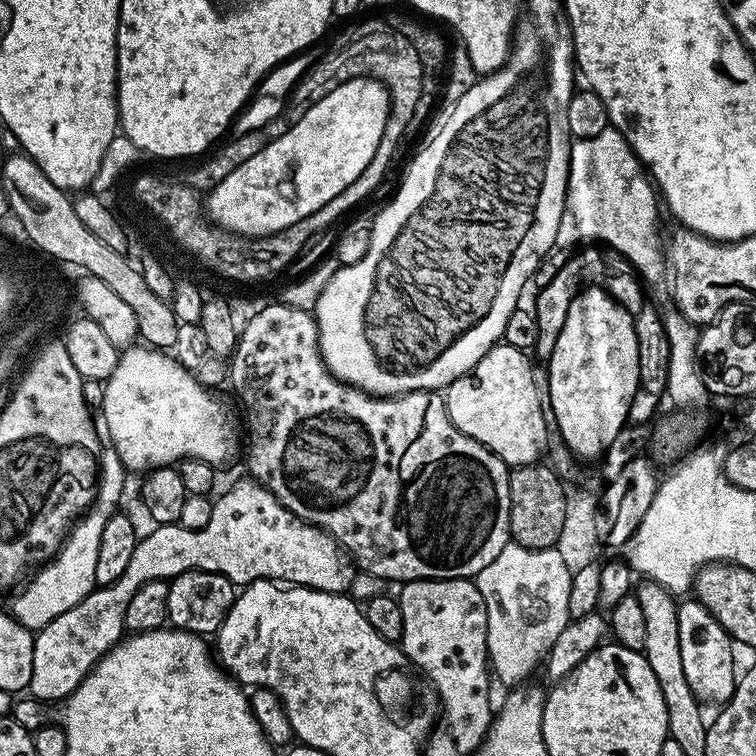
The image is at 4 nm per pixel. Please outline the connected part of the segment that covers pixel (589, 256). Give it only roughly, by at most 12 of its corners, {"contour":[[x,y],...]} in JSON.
{"contour":[[607,246],[573,251],[535,293],[538,342],[548,361],[570,302],[589,286],[627,312],[646,305],[632,264]]}

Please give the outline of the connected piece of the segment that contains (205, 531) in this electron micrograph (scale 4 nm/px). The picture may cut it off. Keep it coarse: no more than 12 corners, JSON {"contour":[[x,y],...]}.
{"contour":[[240,480],[201,528],[141,535],[118,582],[35,633],[27,691],[63,702],[124,639],[155,580],[344,594],[333,536]]}

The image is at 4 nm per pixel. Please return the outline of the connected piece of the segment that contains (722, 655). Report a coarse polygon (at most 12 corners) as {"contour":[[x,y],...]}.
{"contour":[[695,598],[678,607],[696,699],[727,704],[738,679],[728,631]]}

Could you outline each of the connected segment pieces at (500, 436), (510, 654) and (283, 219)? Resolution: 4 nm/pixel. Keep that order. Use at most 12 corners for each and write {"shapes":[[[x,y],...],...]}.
{"shapes":[[[494,345],[446,389],[450,422],[509,469],[547,430],[529,353]],[[509,542],[474,577],[489,665],[519,687],[571,620],[556,548]],[[342,82],[206,196],[225,232],[264,237],[370,164],[391,98]]]}

